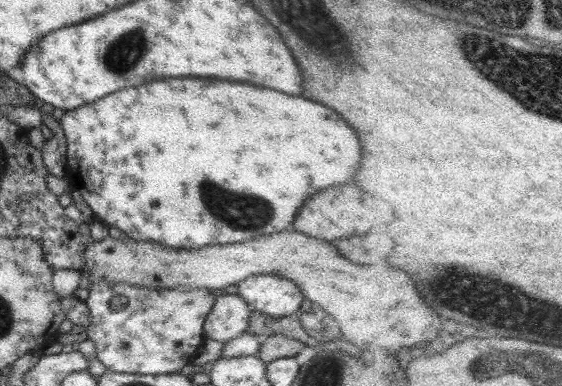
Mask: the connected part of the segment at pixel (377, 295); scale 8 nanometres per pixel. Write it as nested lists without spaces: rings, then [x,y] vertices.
[[[284,229],[278,233],[259,235],[240,243],[226,245],[208,245],[200,249],[172,249],[161,244],[146,243],[146,241],[116,240],[109,236],[102,240],[85,242],[85,250],[81,253],[83,265],[79,270],[80,277],[85,276],[90,284],[96,280],[108,280],[110,283],[122,282],[142,288],[165,290],[170,288],[206,288],[224,289],[228,285],[237,285],[248,276],[272,274],[294,282],[301,294],[308,301],[320,306],[328,315],[334,318],[341,335],[350,345],[364,349],[404,349],[414,347],[418,343],[432,341],[440,335],[442,319],[440,315],[424,303],[420,291],[414,285],[414,279],[400,269],[376,267],[376,265],[360,265],[348,261],[330,242],[314,237],[308,237],[293,229]]]

